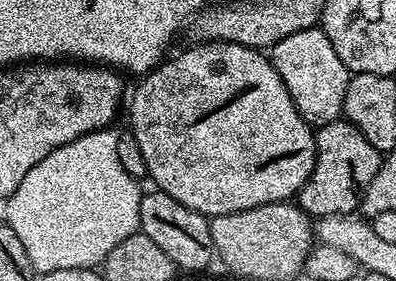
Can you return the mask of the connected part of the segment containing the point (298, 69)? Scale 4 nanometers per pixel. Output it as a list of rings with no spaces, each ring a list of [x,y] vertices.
[[[320,26],[296,30],[296,34],[288,34],[288,38],[280,38],[280,42],[276,42],[274,47],[269,49],[268,55],[274,63],[276,74],[280,74],[296,110],[311,126],[321,126],[342,116],[344,94],[348,90],[352,73],[344,66],[344,62],[340,62],[340,54],[336,54],[332,42],[328,42],[328,34],[324,34]]]

